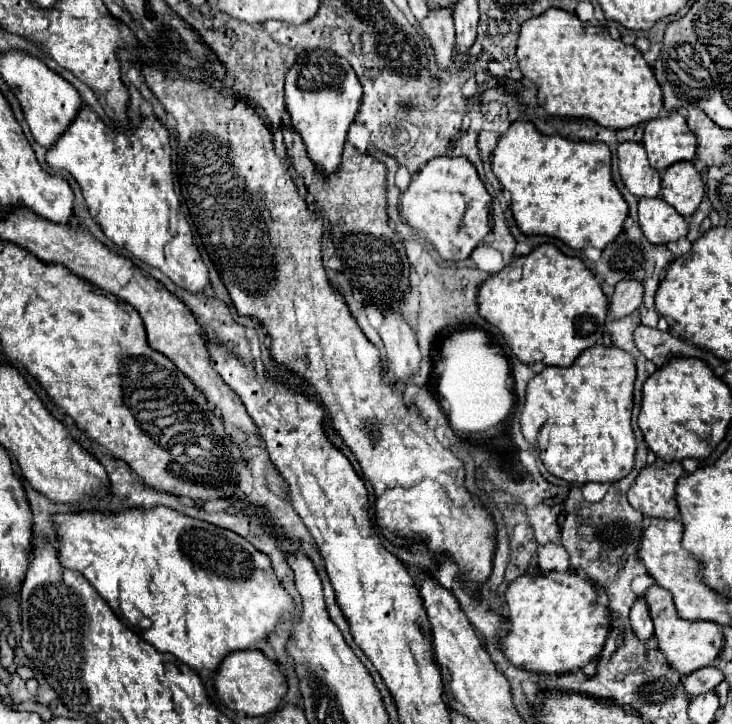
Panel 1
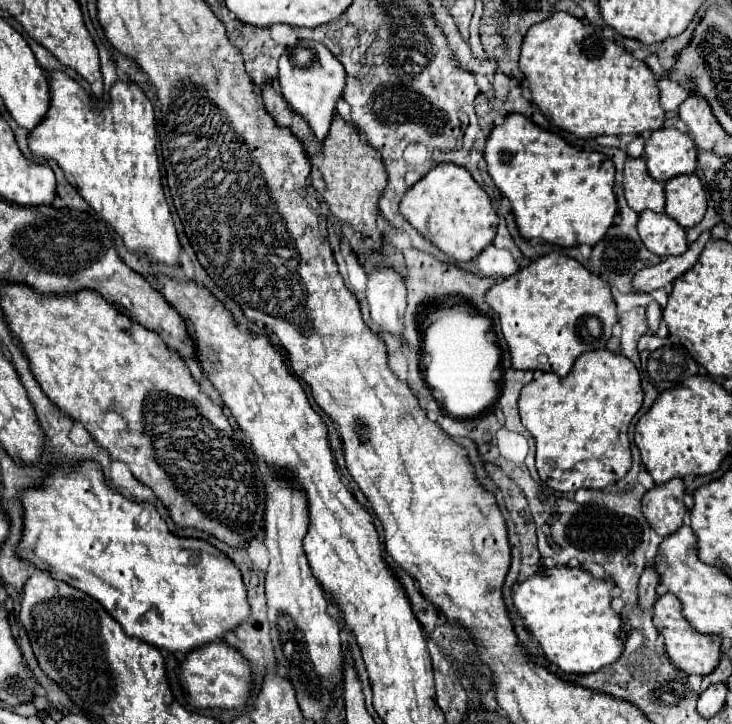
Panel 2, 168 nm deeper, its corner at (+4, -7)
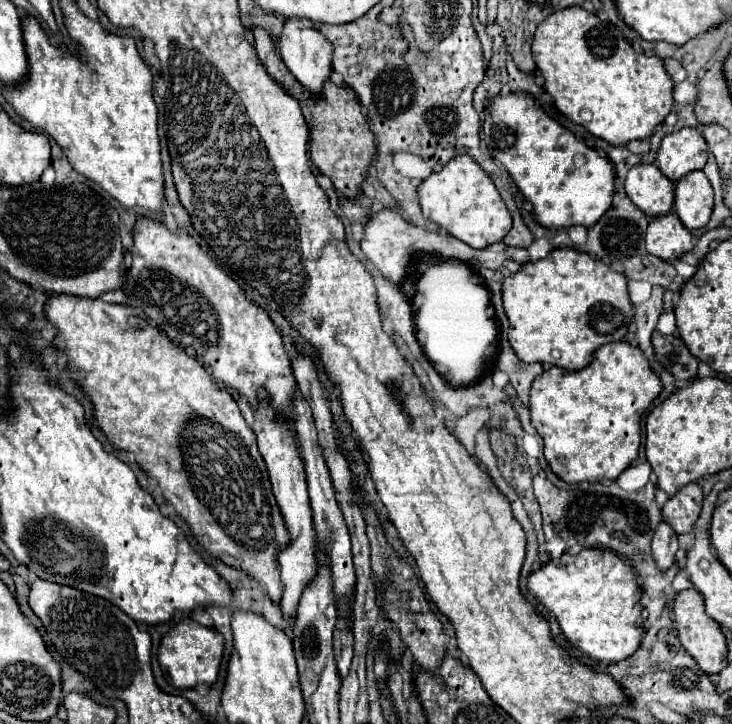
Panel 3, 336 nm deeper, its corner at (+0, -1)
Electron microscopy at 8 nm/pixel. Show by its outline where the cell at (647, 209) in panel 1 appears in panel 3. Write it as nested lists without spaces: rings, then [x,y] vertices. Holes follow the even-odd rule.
[[[670,211],[650,221],[646,233],[646,249],[660,259],[678,259],[680,253],[692,249],[692,235],[680,223],[678,215]]]

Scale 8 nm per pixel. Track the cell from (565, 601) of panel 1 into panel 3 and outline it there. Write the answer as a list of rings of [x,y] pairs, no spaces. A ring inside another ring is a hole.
[[[612,551],[564,553],[530,575],[528,593],[556,617],[564,637],[592,659],[622,661],[640,647],[644,633],[640,587],[630,561]]]

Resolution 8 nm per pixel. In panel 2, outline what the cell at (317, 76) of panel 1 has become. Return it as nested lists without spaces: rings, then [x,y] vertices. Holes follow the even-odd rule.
[[[296,41],[294,45],[286,47],[284,55],[280,55],[278,83],[284,99],[292,105],[292,109],[298,115],[302,115],[308,121],[314,135],[322,141],[328,135],[332,115],[336,113],[336,101],[344,91],[346,75],[342,63],[322,43]]]

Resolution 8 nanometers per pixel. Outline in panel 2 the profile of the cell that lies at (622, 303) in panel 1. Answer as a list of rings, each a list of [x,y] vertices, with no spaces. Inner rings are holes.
[[[704,231],[690,247],[684,255],[678,257],[666,257],[664,261],[660,261],[658,265],[652,267],[644,267],[636,277],[634,277],[634,289],[642,291],[642,293],[652,293],[656,289],[662,289],[666,285],[670,285],[676,277],[680,277],[680,273],[688,271],[690,267],[696,265],[704,245],[708,243],[710,233]]]

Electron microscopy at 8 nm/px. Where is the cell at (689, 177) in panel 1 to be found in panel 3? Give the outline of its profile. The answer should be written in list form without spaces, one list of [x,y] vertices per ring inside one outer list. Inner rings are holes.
[[[702,171],[688,173],[676,183],[676,215],[688,229],[700,229],[708,223],[712,213],[714,191]]]

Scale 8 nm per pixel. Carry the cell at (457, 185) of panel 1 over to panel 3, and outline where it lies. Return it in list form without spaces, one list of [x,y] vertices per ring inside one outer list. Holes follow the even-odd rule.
[[[460,155],[448,161],[440,171],[424,179],[422,185],[416,189],[416,193],[426,219],[434,221],[438,227],[446,229],[452,237],[464,241],[474,249],[484,249],[492,243],[502,241],[512,227],[510,213],[492,179],[468,155]]]

